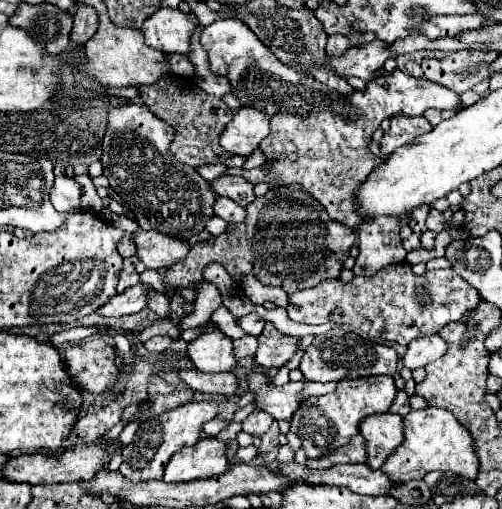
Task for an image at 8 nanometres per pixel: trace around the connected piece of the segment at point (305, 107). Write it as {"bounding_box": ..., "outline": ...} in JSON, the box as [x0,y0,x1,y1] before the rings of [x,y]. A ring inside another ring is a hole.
{"bounding_box":[201,18,461,228],"outline":[[[237,18],[215,20],[205,26],[201,46],[207,52],[209,70],[229,78],[241,106],[257,106],[271,116],[271,134],[259,146],[267,156],[269,182],[279,176],[281,184],[299,184],[321,202],[333,220],[349,228],[359,224],[359,214],[355,214],[355,206],[351,206],[351,190],[383,162],[367,150],[371,134],[379,124],[395,114],[419,116],[427,108],[461,108],[461,96],[455,90],[425,78],[407,76],[401,70],[371,80],[365,92],[357,90],[351,98],[339,98],[339,94],[327,90],[327,86],[315,78],[303,78],[291,72],[255,38],[251,28]]]}

